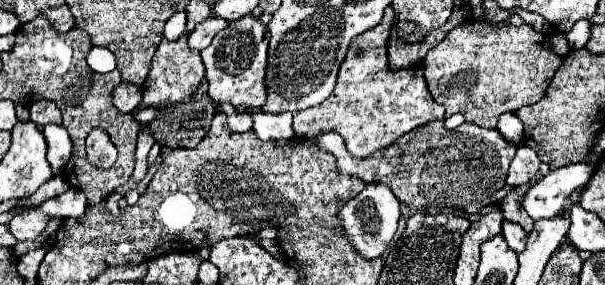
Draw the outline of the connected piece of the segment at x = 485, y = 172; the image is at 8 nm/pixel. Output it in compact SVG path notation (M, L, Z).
M436 120L398 138L392 146L370 154L368 158L352 156L340 134L326 132L314 142L336 156L338 170L368 184L386 184L400 202L414 208L458 208L466 214L478 214L490 204L492 196L506 184L510 162L516 146L506 142L498 130L488 130L476 124L462 124L454 130Z

